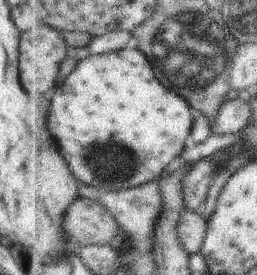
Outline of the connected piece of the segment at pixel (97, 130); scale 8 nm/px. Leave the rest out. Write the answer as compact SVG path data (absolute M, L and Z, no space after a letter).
M136 44L113 52L112 54L103 54L102 56L91 55L87 59L81 61L78 57L69 56L64 61L61 68L60 76L57 80L56 86L52 88L50 92L50 100L52 100L52 114L50 114L50 130L54 132L60 148L62 148L62 154L66 156L66 160L70 160L70 166L74 168L74 174L88 182L88 186L96 184L96 188L100 186L104 192L122 192L122 190L128 190L143 184L152 182L157 178L163 178L171 168L175 166L175 160L178 160L180 156L185 153L188 148L190 137L193 135L195 116L193 106L190 104L186 97L178 94L176 90L166 86L157 76L157 70L152 64L149 56Z

